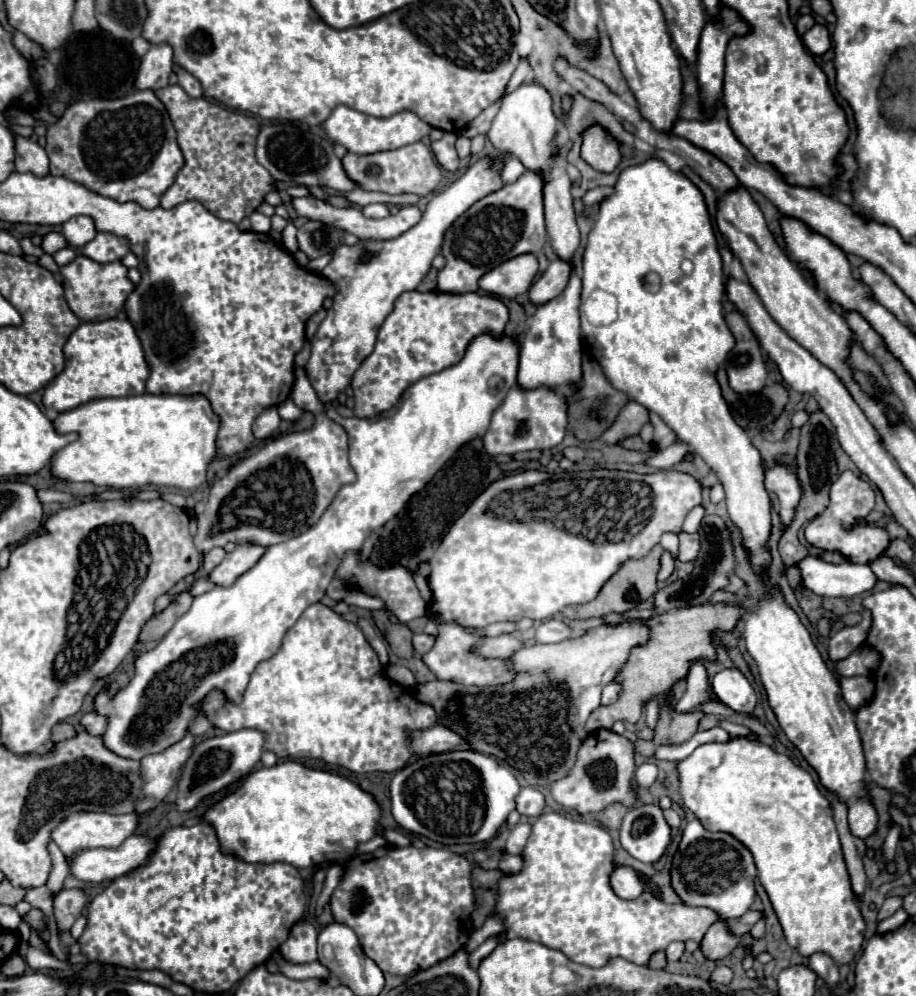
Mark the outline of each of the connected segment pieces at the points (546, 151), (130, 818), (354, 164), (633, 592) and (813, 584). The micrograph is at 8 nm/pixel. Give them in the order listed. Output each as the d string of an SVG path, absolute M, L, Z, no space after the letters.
M523 83L519 89L503 99L503 105L493 119L487 137L497 151L507 151L509 155L517 157L527 171L539 171L539 175L543 175L547 235L559 259L571 261L579 245L579 229L573 211L571 179L567 185L567 161L563 155L559 155L559 121L551 109L551 95L535 83Z
M71 813L57 829L51 831L53 841L63 851L65 859L71 861L71 855L79 855L79 851L91 849L91 847L119 847L129 835L135 833L139 817L133 815L107 815L107 813Z
M413 143L405 145L395 151L381 151L371 155L355 155L351 151L345 153L341 159L343 169L351 181L355 181L357 187L367 191L383 191L383 193L417 193L419 197L429 195L441 181L441 169L433 157L433 151L425 143Z
M655 545L643 559L629 559L623 563L623 567L611 575L611 579L601 587L599 595L591 603L565 607L563 615L569 619L587 619L587 617L603 617L609 613L625 613L637 607L641 601L647 601L657 591L657 571L659 571L659 557L663 549L661 545Z
M805 557L793 567L801 573L801 587L821 597L853 597L869 591L877 583L869 565L849 561L833 565L815 557Z

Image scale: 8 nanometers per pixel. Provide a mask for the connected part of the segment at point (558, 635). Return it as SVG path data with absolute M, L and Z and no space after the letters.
M549 619L535 629L537 643L557 643L569 637L573 637L573 629L561 619Z

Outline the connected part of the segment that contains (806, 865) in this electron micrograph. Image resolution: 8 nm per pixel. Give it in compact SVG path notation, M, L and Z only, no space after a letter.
M749 739L701 745L693 755L679 763L679 773L683 803L695 813L703 827L707 827L707 831L735 835L735 839L751 851L759 871L759 881L773 903L787 943L805 957L823 951L837 963L851 963L855 953L861 949L865 923L851 891L831 805L817 789L813 777L787 755L773 751L761 741Z

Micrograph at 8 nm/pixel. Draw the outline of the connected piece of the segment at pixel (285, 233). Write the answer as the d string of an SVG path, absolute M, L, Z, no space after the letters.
M287 223L287 226L281 233L282 244L285 249L290 251L290 253L294 253L298 250L298 243L296 239L297 231L298 229L295 225L293 225L293 223Z

